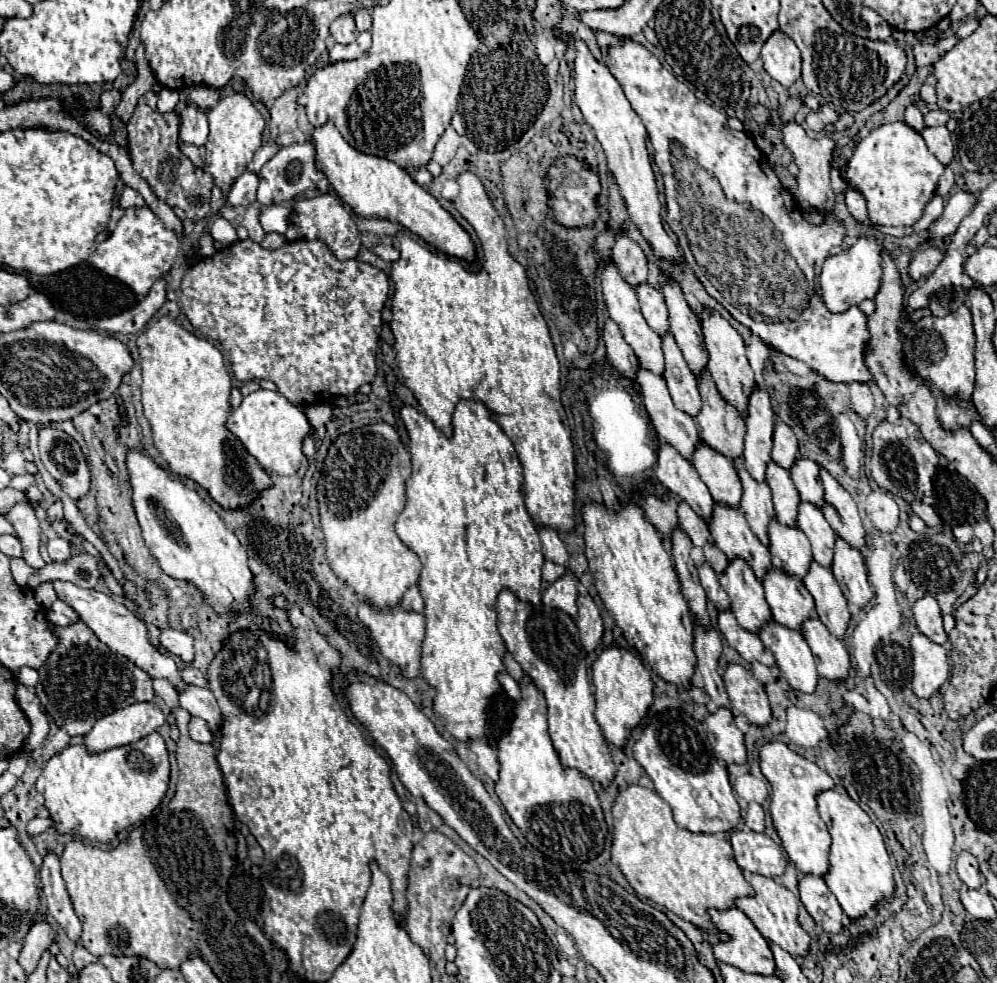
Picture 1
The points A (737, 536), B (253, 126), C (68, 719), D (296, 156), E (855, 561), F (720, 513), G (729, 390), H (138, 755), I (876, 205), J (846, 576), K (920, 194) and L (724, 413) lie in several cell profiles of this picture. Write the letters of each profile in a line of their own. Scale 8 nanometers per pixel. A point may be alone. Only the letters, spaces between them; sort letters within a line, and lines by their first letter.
A F
B
C
D
E J
G
H
I K
L

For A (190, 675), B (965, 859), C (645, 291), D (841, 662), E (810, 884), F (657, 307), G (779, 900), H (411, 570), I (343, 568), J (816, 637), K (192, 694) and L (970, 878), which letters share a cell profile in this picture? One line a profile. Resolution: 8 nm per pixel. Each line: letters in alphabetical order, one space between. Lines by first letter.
A
B L
C F
D J
E
G
H I
K

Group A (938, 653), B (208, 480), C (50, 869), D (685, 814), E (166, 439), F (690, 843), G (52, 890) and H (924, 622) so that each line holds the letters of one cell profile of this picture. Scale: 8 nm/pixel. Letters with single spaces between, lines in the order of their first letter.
A
B E
C G
D
F
H

